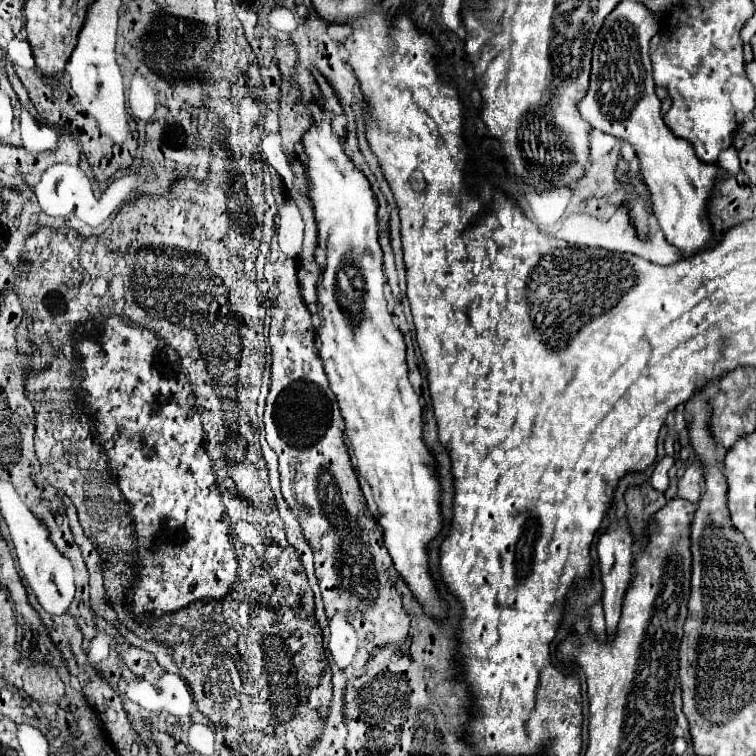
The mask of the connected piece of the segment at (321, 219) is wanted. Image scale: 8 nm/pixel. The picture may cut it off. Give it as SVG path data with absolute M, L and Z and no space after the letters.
M320 108L320 118L312 122L312 126L308 128L308 132L302 136L302 146L304 146L304 166L306 166L306 176L308 176L308 198L314 206L314 218L316 218L316 230L318 230L318 244L316 244L316 252L314 252L314 262L318 264L320 272L322 272L322 282L318 280L318 310L320 310L320 318L322 318L322 324L320 328L316 330L318 332L318 338L322 342L320 346L320 352L318 356L322 358L324 362L324 372L328 376L328 382L330 382L330 388L332 392L336 394L336 400L338 400L338 406L340 406L340 414L344 418L344 434L346 438L350 440L352 448L354 448L354 454L356 454L356 466L358 466L358 472L366 478L366 482L370 484L372 488L372 494L374 494L374 500L376 500L376 506L378 506L378 522L380 526L384 528L384 544L396 564L396 570L400 572L400 576L406 580L406 584L410 586L410 590L416 594L416 600L424 606L424 610L428 614L434 614L434 616L440 616L446 608L444 608L444 602L442 598L438 596L438 590L436 590L436 584L432 582L432 576L428 574L428 542L440 532L442 528L442 516L440 516L440 484L438 484L438 476L436 476L436 460L432 456L432 452L426 448L424 440L422 440L422 428L424 428L424 418L422 418L422 406L420 406L420 400L418 400L418 394L414 392L412 384L408 382L408 368L406 368L406 346L404 346L404 336L402 332L398 330L398 326L392 322L392 314L388 312L386 308L386 298L384 298L384 284L386 284L386 276L382 272L382 250L380 250L380 244L378 244L378 222L376 222L376 208L378 208L378 200L370 188L370 182L368 178L362 174L362 170L358 170L352 160L346 156L344 152L344 142L342 138L332 130L332 118L334 114L330 110L324 110Z

